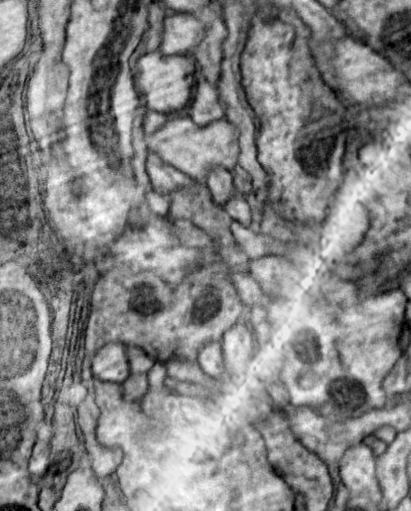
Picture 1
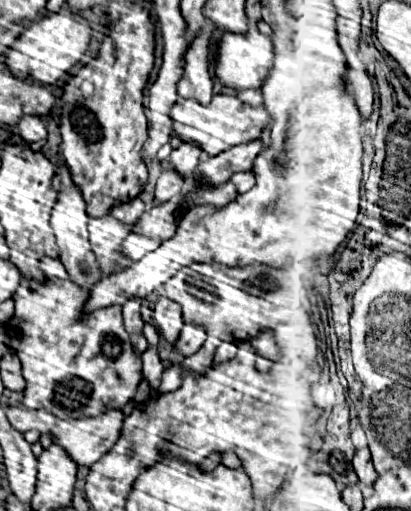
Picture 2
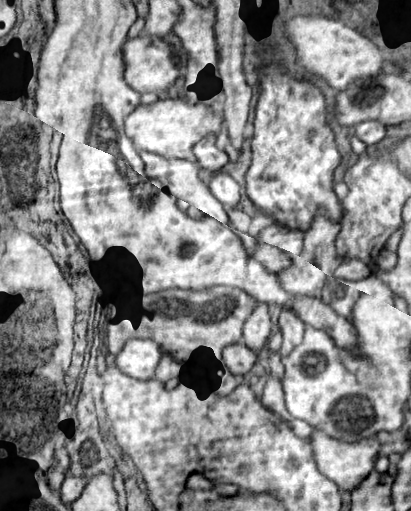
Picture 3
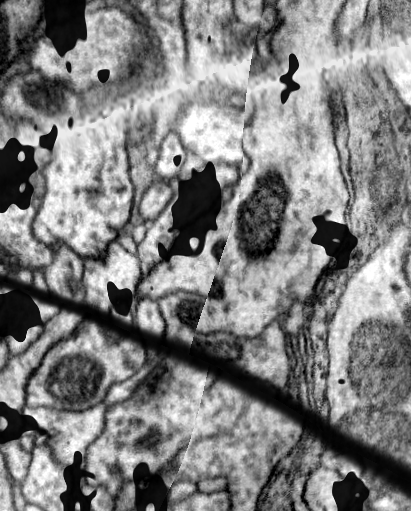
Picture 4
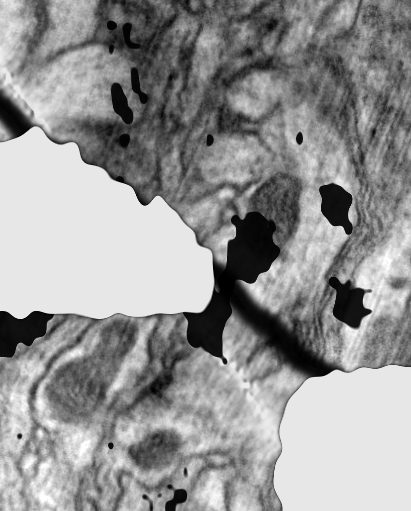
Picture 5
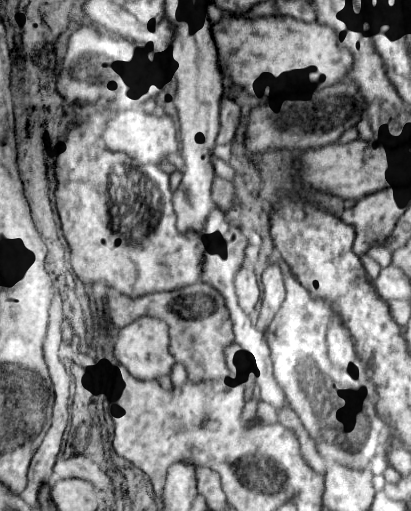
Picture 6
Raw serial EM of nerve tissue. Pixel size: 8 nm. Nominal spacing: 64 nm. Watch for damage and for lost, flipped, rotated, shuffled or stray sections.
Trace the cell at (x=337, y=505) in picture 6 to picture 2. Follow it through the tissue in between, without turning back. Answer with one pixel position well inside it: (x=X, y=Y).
(x=85, y=441)

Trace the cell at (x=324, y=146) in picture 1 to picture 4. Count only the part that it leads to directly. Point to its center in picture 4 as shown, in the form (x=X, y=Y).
(x=87, y=199)

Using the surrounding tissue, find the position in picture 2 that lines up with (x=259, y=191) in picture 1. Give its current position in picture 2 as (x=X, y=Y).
(x=145, y=169)

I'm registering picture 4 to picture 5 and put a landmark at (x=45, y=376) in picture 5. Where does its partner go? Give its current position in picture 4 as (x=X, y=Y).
(x=38, y=372)

